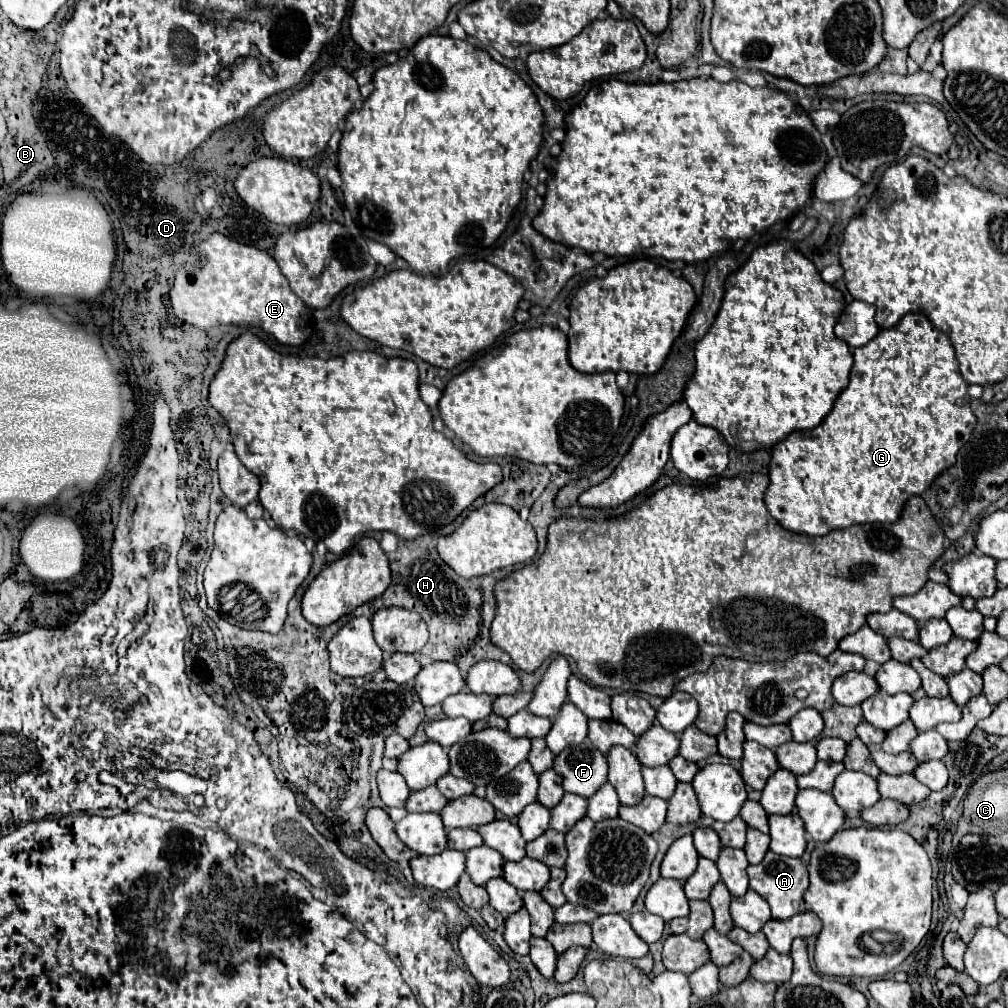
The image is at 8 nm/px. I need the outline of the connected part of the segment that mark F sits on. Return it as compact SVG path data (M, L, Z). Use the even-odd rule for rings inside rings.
M589 741L581 745L569 745L555 757L553 771L561 777L563 789L581 797L593 797L601 785L607 783L607 759L599 749L593 749Z

